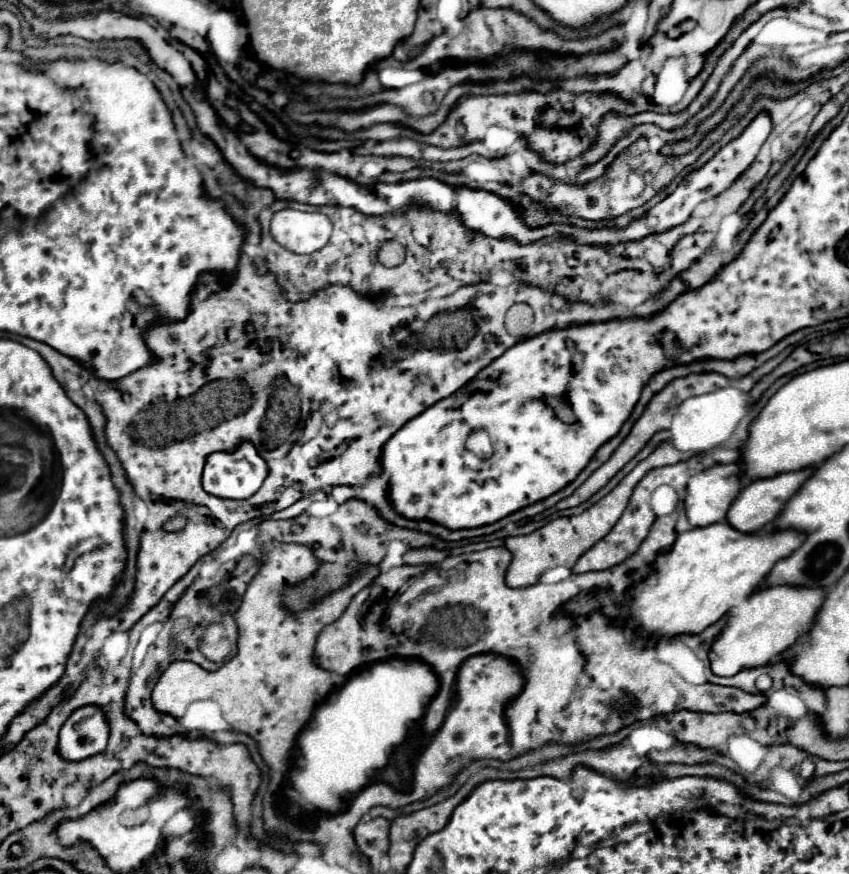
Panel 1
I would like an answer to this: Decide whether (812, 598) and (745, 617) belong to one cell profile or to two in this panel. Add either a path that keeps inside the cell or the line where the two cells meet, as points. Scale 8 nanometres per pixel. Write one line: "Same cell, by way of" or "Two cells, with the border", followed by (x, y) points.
Same cell, by way of (778, 604)

